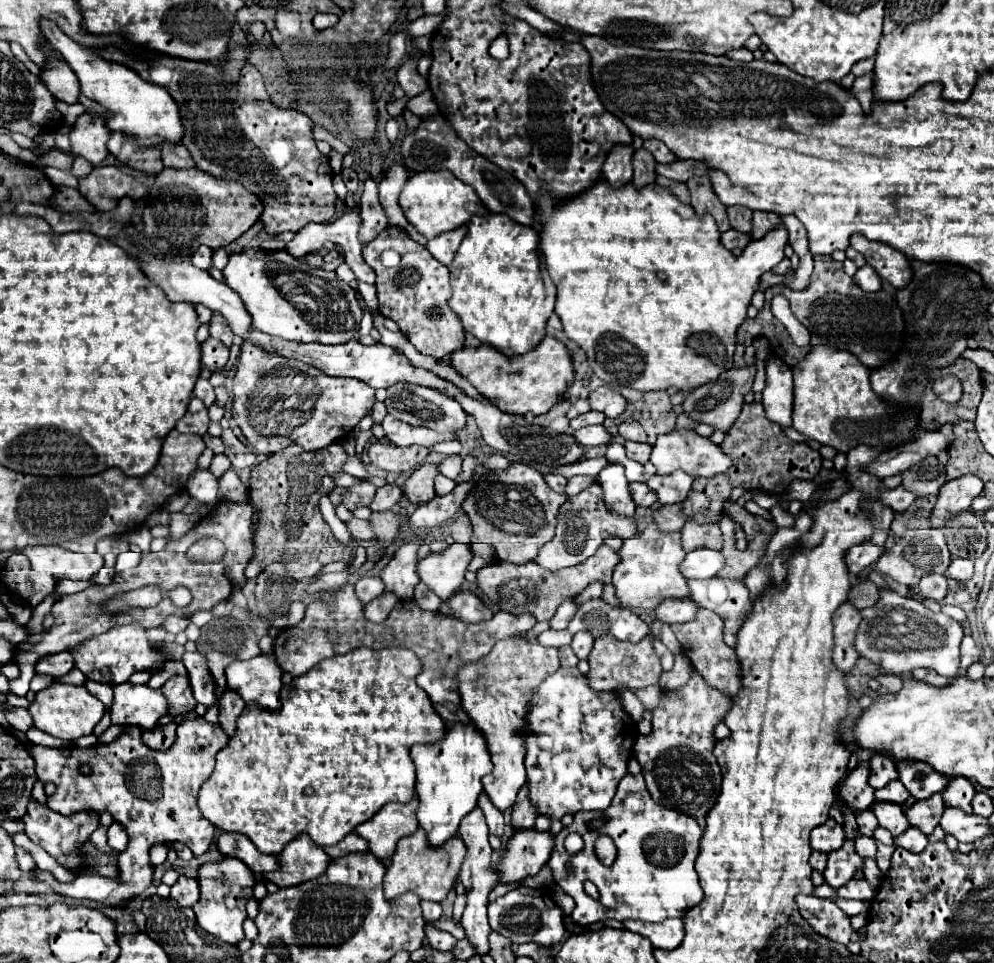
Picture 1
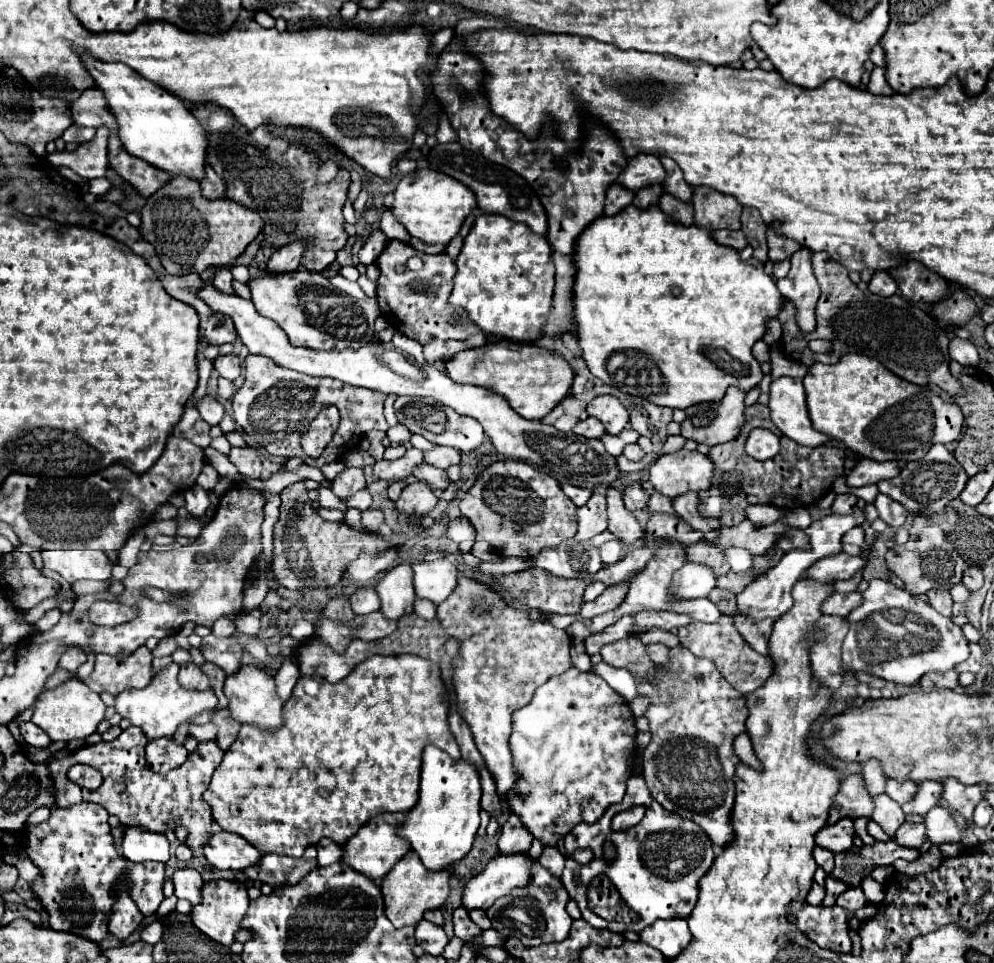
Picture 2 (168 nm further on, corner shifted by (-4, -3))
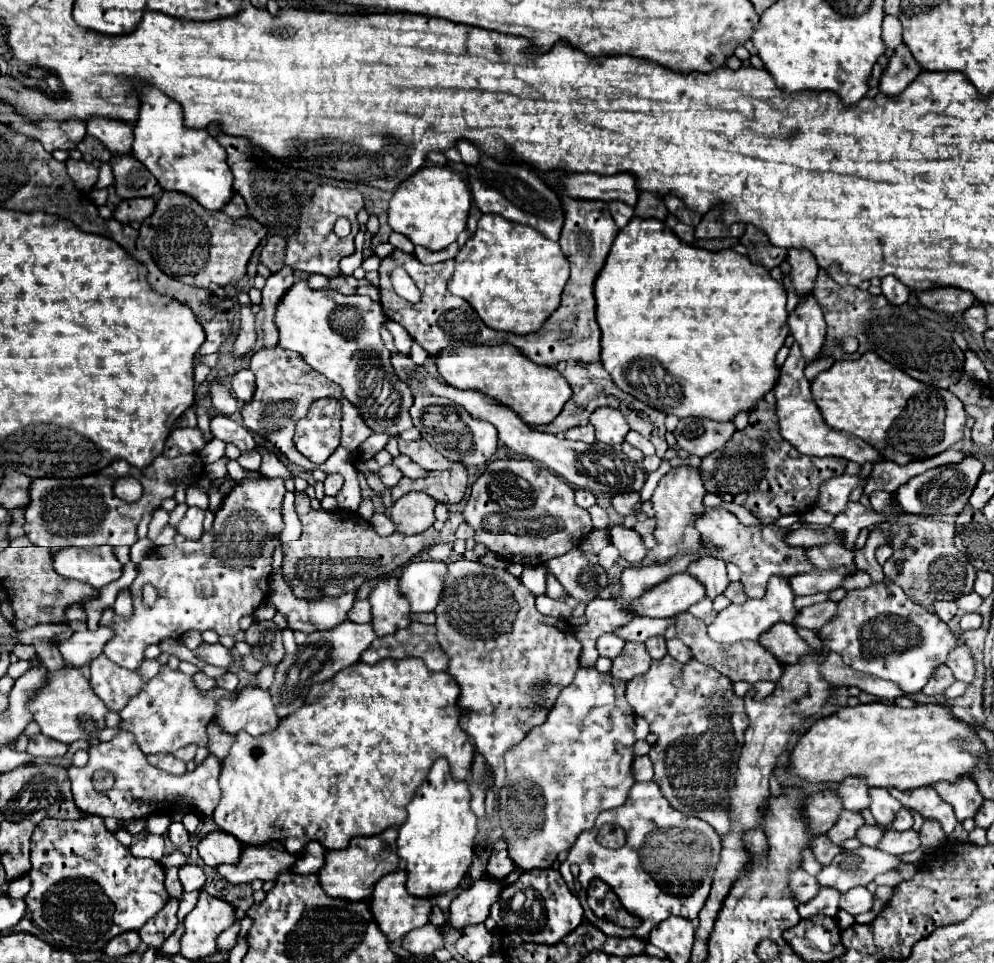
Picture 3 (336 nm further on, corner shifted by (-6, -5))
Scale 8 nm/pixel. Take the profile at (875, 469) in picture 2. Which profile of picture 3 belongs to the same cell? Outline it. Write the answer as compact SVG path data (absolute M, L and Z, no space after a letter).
M837 476L833 480L825 480L825 484L819 486L819 496L815 506L819 506L821 510L829 512L829 514L839 514L845 510L847 500L849 500L849 492L855 486L865 486L865 480L861 480L859 476Z

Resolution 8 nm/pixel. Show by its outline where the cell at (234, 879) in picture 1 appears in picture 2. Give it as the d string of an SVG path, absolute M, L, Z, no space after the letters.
M211 880L203 886L203 902L191 910L193 924L211 940L221 942L223 946L231 946L235 942L235 934L241 930L241 918L247 912L249 896L245 882L237 880Z

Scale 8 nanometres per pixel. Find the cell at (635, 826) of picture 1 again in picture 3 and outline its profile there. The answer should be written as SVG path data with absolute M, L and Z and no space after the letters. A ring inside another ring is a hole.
M635 782L629 792L629 800L621 808L601 812L595 828L589 832L581 832L577 844L569 850L569 856L561 864L559 872L569 890L581 900L581 906L585 908L585 918L591 924L595 924L607 935L620 938L639 936L645 940L651 928L655 928L661 920L667 920L669 916L683 916L689 920L697 918L709 896L713 872L719 862L719 852L721 836L713 828L709 828L707 822L693 816L689 818L679 810L673 810L655 782ZM605 822L619 824L627 832L627 842L623 848L609 850L597 844L595 830L599 830ZM589 854L593 854L593 860L589 860ZM571 864L579 866L577 878L573 878L571 874ZM595 878L603 880L617 894L623 908L631 916L639 918L641 926L621 927L597 918L591 912L591 908L587 906L587 888Z

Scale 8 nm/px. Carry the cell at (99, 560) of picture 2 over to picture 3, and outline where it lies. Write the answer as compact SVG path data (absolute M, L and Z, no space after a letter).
M111 546L63 548L53 556L53 568L65 578L91 584L93 588L103 588L123 574L123 566Z

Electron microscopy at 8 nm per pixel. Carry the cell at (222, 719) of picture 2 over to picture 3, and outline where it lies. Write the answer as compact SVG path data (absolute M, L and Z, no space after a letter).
M213 722L207 726L207 734L209 734L209 744L207 744L209 752L219 762L223 762L223 758L229 754L229 748L231 748L235 736L229 736L227 732L221 732L221 728L217 728L217 724L213 724Z

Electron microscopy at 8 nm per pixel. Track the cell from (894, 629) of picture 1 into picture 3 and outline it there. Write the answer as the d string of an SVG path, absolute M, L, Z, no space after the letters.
M871 584L867 588L847 592L847 596L839 602L837 614L821 628L819 636L825 648L837 652L847 666L857 672L895 682L907 696L921 692L929 676L933 674L933 668L937 668L937 664L945 664L949 650L957 646L957 638L953 636L949 626L941 622L939 616L931 610L911 602L897 584Z

